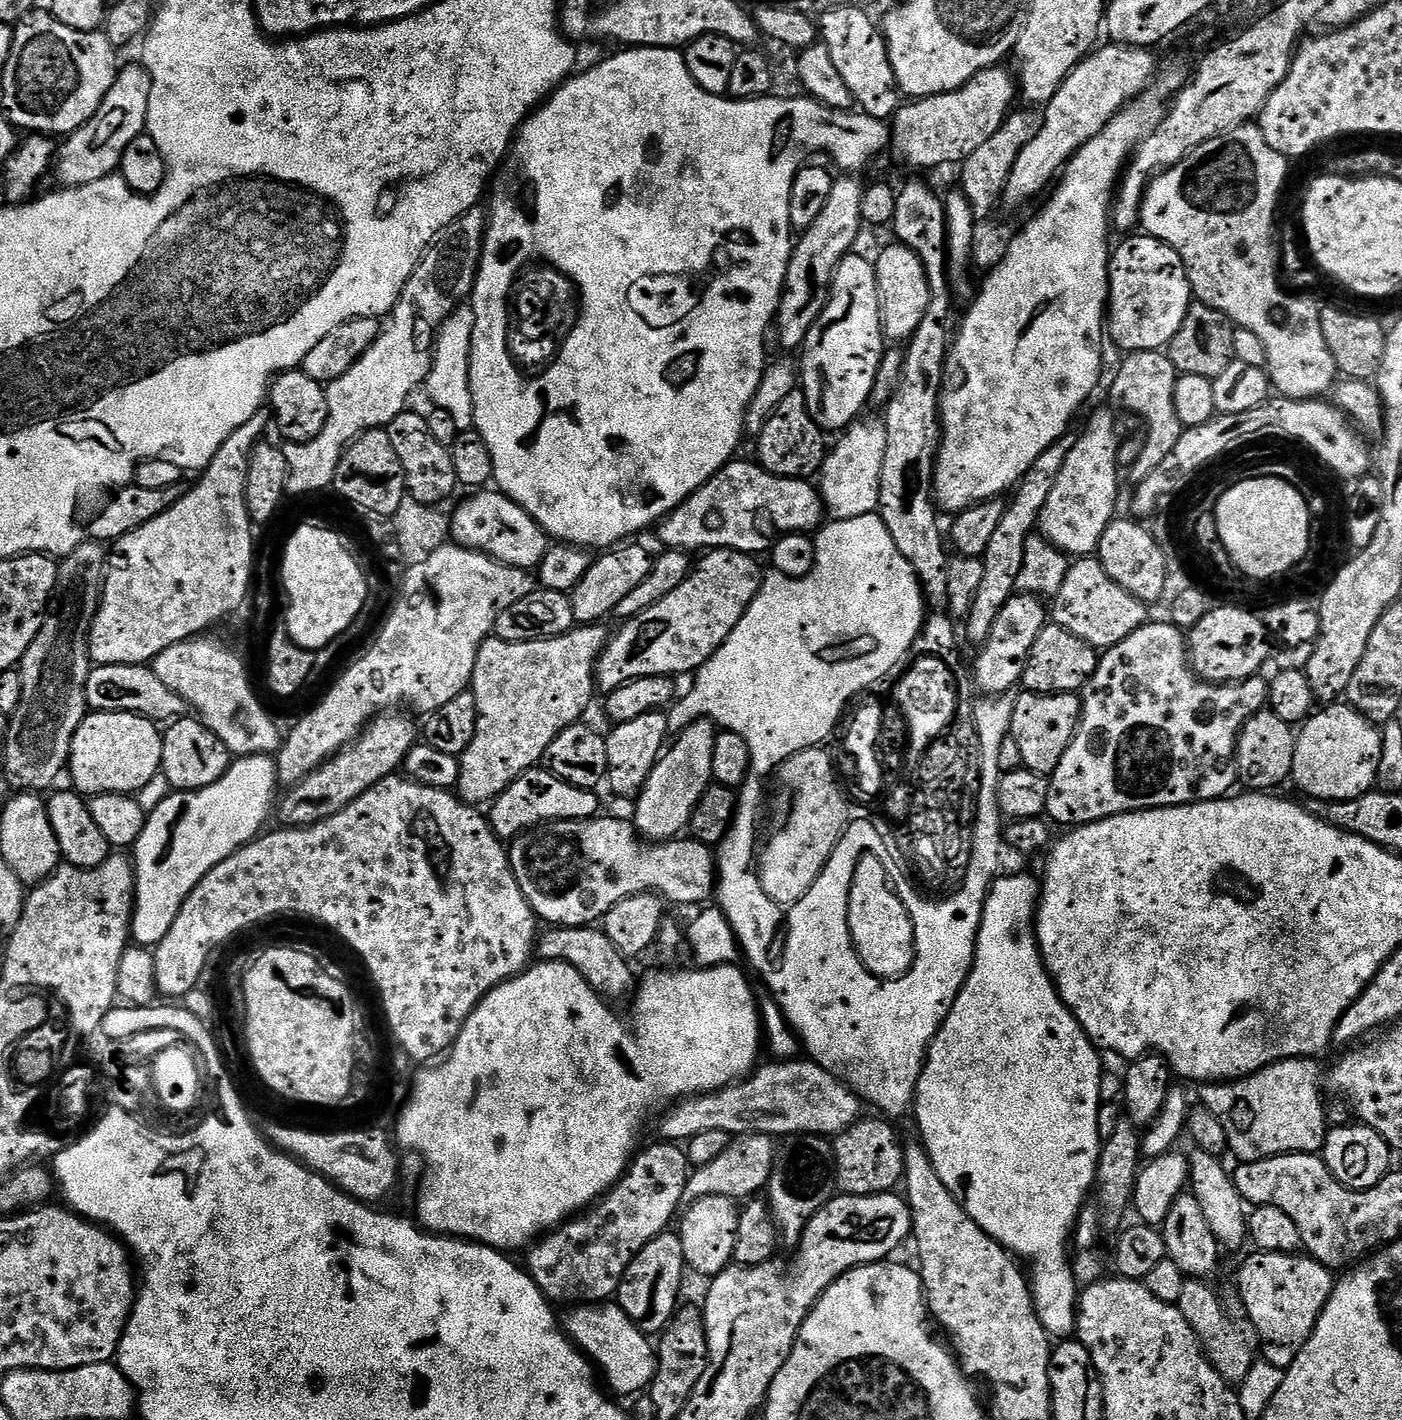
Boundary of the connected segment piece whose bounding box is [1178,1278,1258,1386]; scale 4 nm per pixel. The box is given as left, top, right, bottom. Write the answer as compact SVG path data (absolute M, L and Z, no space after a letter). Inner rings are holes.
M1204 1278L1185 1279L1178 1307L1182 1310L1186 1322L1190 1322L1196 1337L1200 1339L1200 1346L1214 1366L1214 1370L1218 1370L1218 1374L1227 1384L1239 1386L1250 1372L1252 1364L1258 1360L1258 1352L1249 1329L1243 1323L1240 1325L1228 1313L1223 1298L1208 1283L1209 1281Z

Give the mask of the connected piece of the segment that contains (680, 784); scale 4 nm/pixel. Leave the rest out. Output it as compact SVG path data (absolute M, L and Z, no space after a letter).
M695 720L678 733L656 761L650 778L646 778L644 789L634 800L634 827L645 841L663 842L679 837L683 833L680 831L691 825L702 794L706 794L709 784L713 783L714 738L717 731L717 725L711 720Z

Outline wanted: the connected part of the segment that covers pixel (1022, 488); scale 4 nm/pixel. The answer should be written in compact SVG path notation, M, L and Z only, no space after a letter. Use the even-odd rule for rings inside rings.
M1067 435L1041 454L1030 466L1020 483L1016 485L1011 493L1012 501L1007 501L1002 522L998 522L998 527L994 534L990 534L990 542L986 545L982 557L982 582L978 586L978 594L974 594L974 602L970 606L966 623L968 623L968 640L975 646L983 645L988 636L995 619L998 618L1002 606L1016 592L1016 579L1018 570L1022 562L1022 554L1026 551L1026 538L1037 531L1042 506L1046 506L1046 498L1050 498L1050 490L1054 490L1054 478L1058 478L1058 470L1066 462L1066 454L1070 454L1073 437Z

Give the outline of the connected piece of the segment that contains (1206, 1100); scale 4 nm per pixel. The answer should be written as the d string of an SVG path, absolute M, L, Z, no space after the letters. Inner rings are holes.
M1297 1058L1294 1060L1280 1060L1277 1064L1268 1064L1264 1068L1258 1069L1257 1072L1251 1072L1250 1075L1248 1075L1248 1076L1241 1076L1235 1080L1225 1080L1223 1082L1208 1082L1208 1083L1205 1083L1203 1085L1203 1087L1201 1087L1204 1089L1202 1089L1200 1092L1199 1103L1201 1105L1203 1105L1203 1107L1208 1108L1210 1110L1210 1114L1214 1114L1214 1118L1218 1118L1218 1122L1222 1122L1222 1130L1226 1130L1226 1138L1228 1139L1228 1146L1229 1146L1231 1155L1233 1155L1233 1154L1236 1155L1237 1157L1235 1159L1237 1161L1247 1162L1249 1160L1265 1160L1266 1158L1270 1158L1271 1156L1284 1156L1285 1154L1287 1154L1287 1152L1311 1152L1313 1154L1316 1154L1316 1153L1319 1153L1321 1151L1321 1149L1323 1149L1324 1138L1326 1135L1326 1123L1324 1124L1324 1104L1322 1101L1320 1101L1320 1088L1321 1088L1321 1092L1322 1092L1322 1084L1321 1084L1322 1068L1321 1068L1321 1072L1320 1072L1319 1066L1315 1064L1316 1062L1317 1061L1312 1058Z

